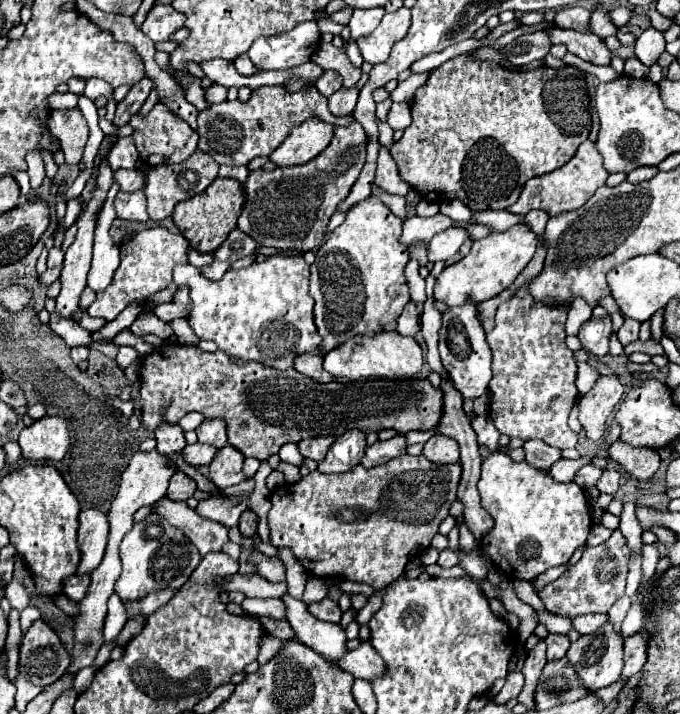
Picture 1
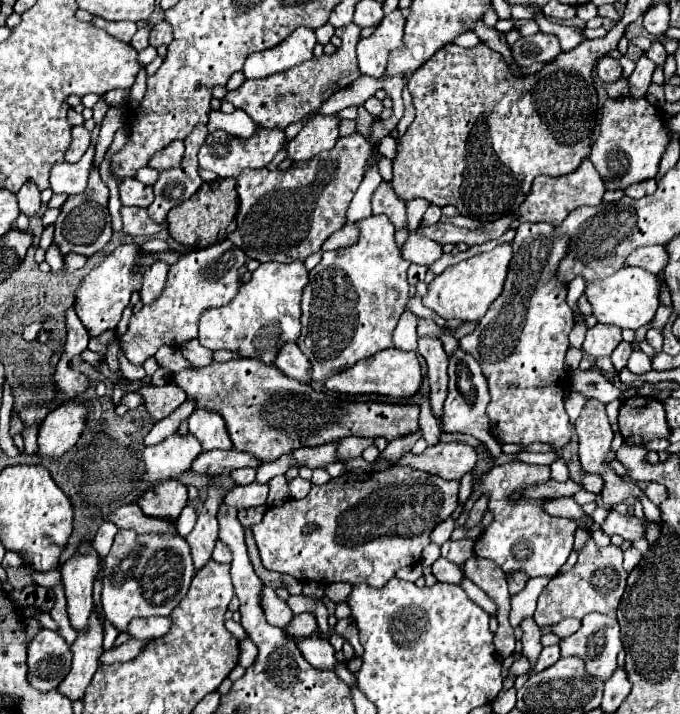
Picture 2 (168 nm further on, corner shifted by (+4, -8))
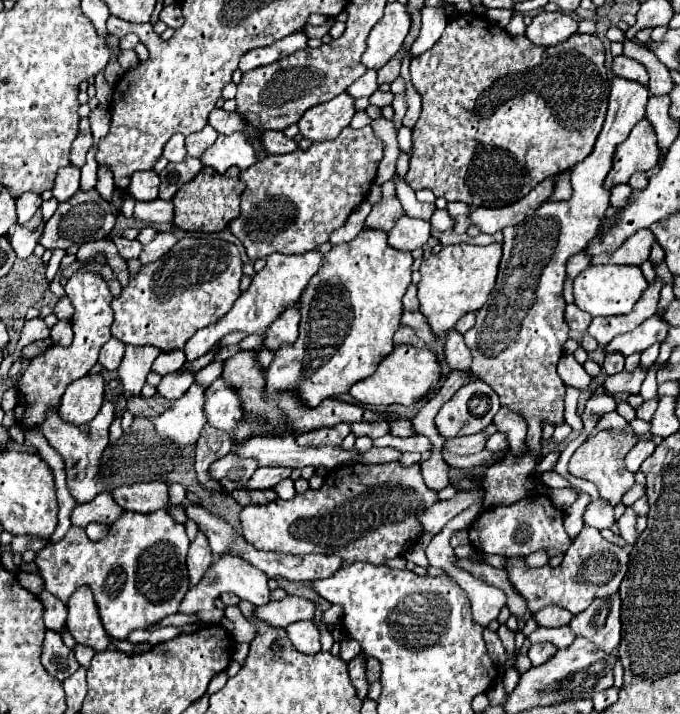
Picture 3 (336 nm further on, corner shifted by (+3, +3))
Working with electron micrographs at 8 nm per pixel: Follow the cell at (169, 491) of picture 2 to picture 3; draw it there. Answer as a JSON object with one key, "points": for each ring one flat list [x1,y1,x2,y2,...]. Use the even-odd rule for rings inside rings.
{"points":[[149,481,149,483,135,483,135,485,119,487,113,491,113,497,127,511,153,513,153,511,165,509,175,521,179,521,179,523,187,521,187,515,183,513,185,507,171,505,167,481]]}

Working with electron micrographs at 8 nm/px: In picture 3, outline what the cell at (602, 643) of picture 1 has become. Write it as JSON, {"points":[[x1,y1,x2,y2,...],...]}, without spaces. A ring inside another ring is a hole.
{"points":[[619,593,607,599,595,599,585,611,577,613,571,623,577,637,585,637,605,653,615,653,621,639,621,599]]}

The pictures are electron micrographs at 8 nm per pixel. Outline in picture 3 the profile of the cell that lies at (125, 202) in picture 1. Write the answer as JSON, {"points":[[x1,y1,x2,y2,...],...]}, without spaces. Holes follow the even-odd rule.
{"points":[[163,199,137,201,133,219,149,221,149,223,169,223,169,221,173,221,173,205]]}

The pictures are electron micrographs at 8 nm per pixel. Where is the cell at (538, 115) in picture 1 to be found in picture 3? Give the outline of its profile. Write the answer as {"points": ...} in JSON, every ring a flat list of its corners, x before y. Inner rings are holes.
{"points":[[465,13,457,19,449,19,447,29,443,31,441,39,429,51,421,53,419,57,413,57,413,61,411,61,411,81,413,81,415,89,421,93,423,109,421,109,419,121,413,127,413,149,411,149,409,171,405,175,405,183,413,191,431,189,435,193,435,197,445,197,447,201,463,201,471,207,499,207,499,205,509,205,511,201,519,201,535,185,539,185,543,179,553,177,561,171,567,171,567,169,571,169,571,165,583,161,591,153,591,149,595,145,595,139,597,139,597,135,603,127,605,113,607,113,609,89,611,89,611,83,607,79,607,69,605,69,605,49,603,49,603,43,601,43,599,37,575,33,565,43,543,49,543,47,531,45,525,35,519,35,515,39,509,37,505,33,505,29,493,25,489,19,485,19,481,15,475,15,475,13]]}

